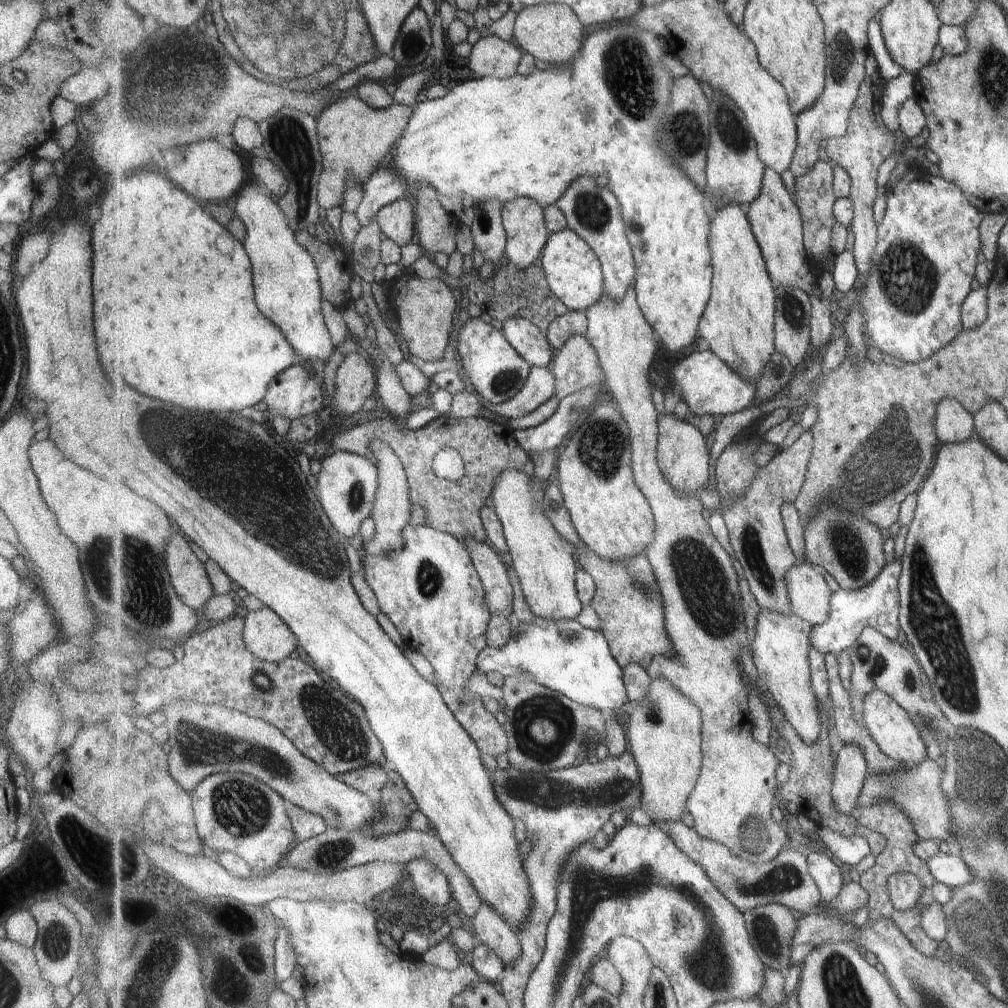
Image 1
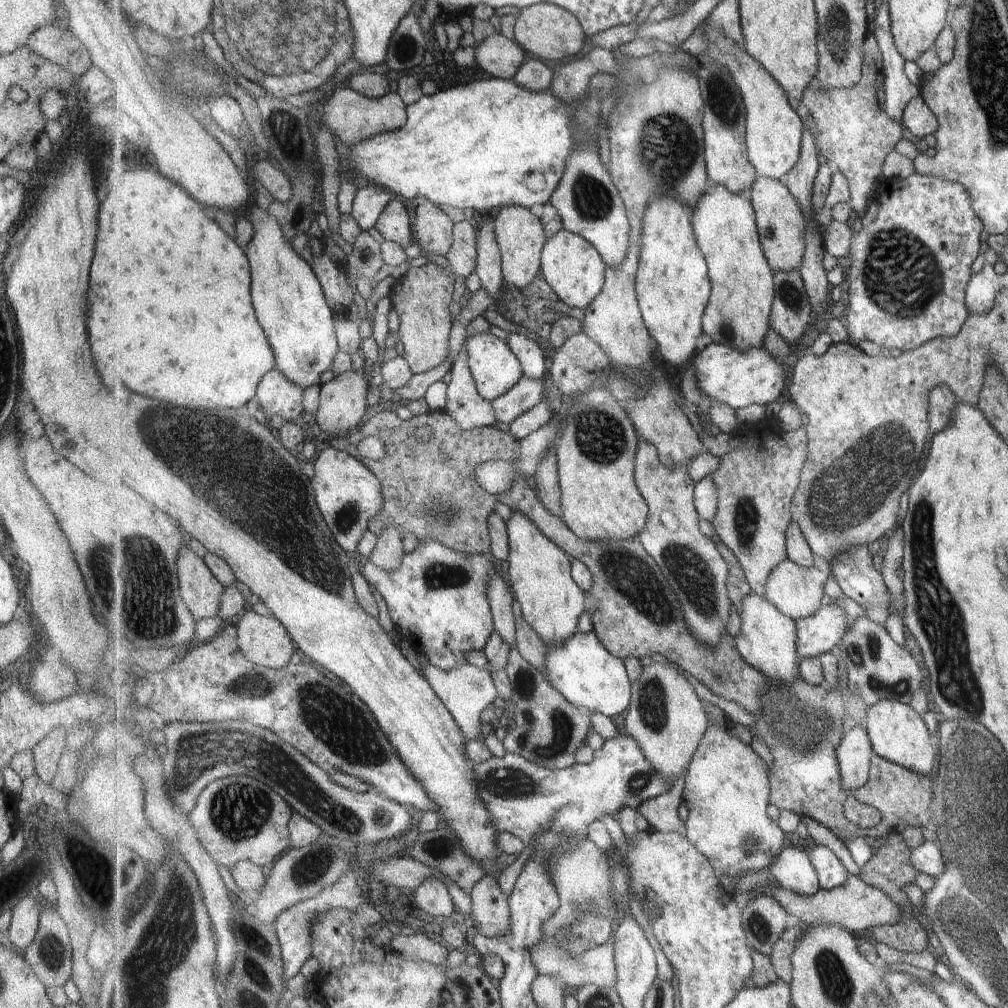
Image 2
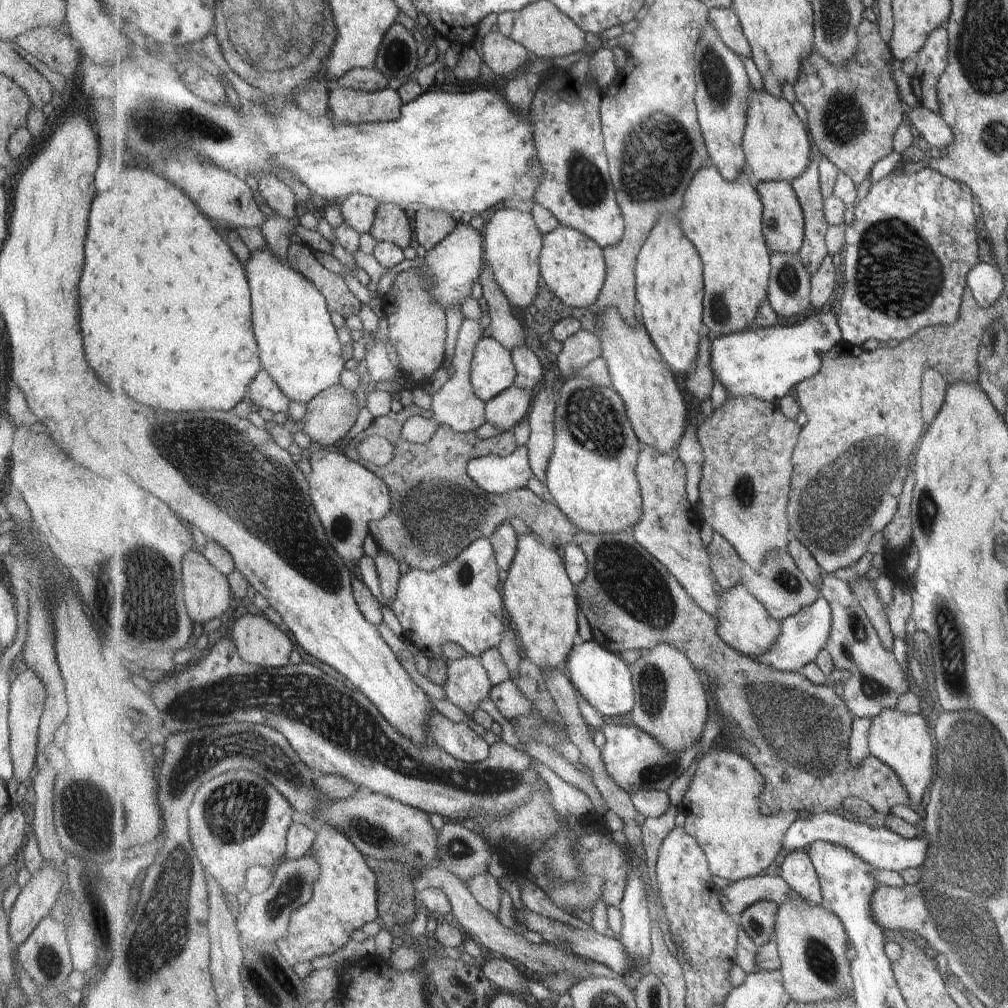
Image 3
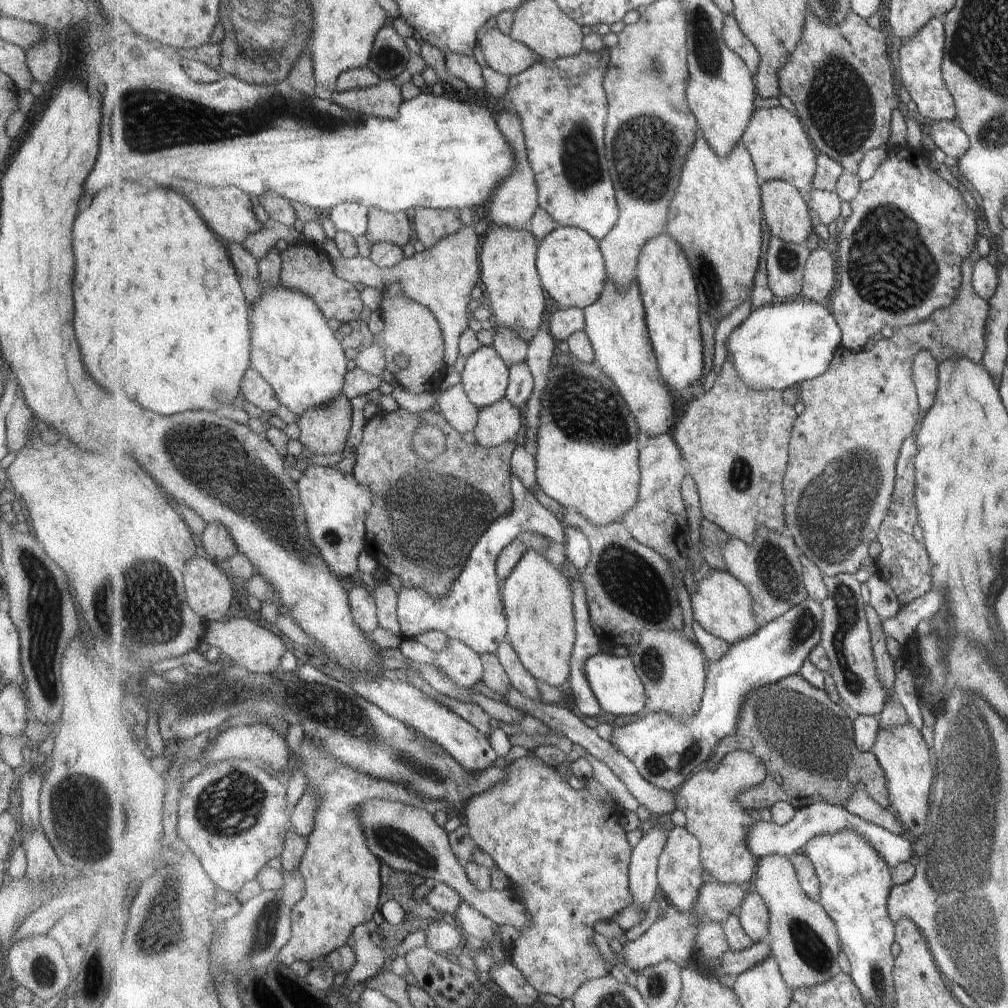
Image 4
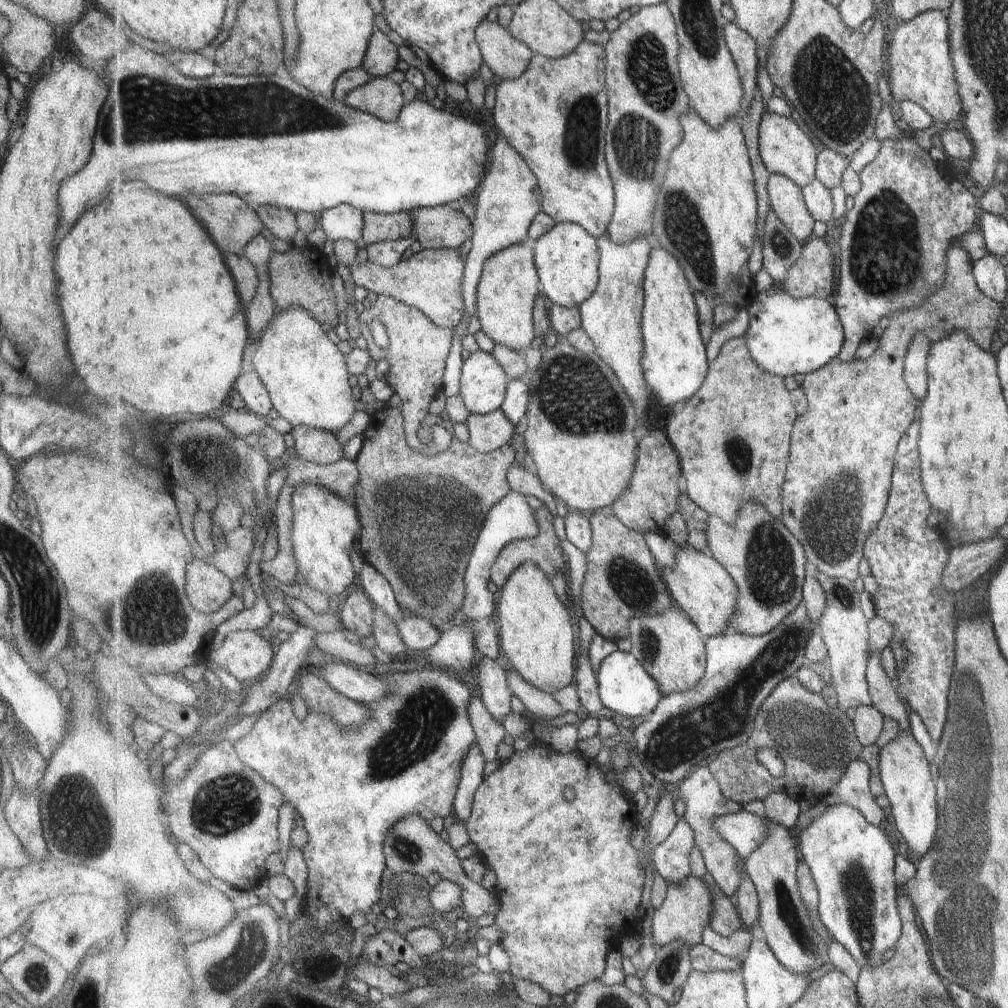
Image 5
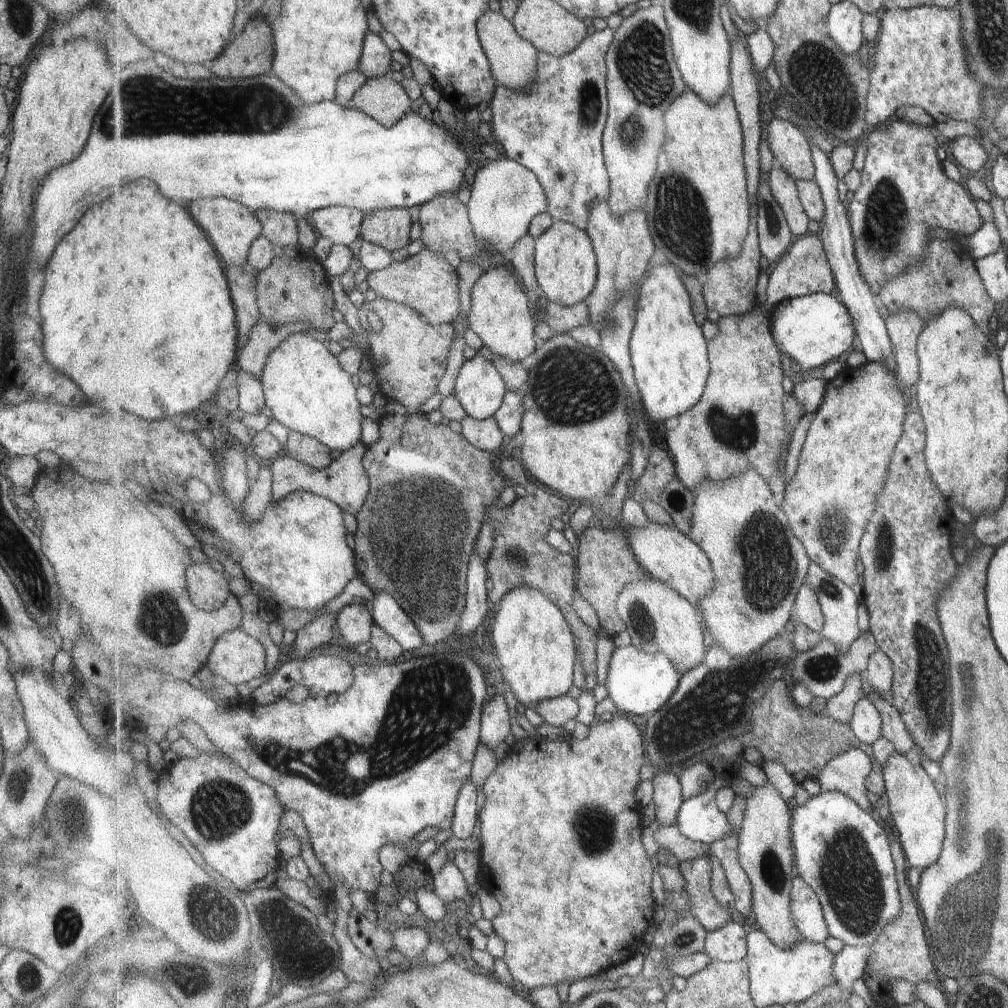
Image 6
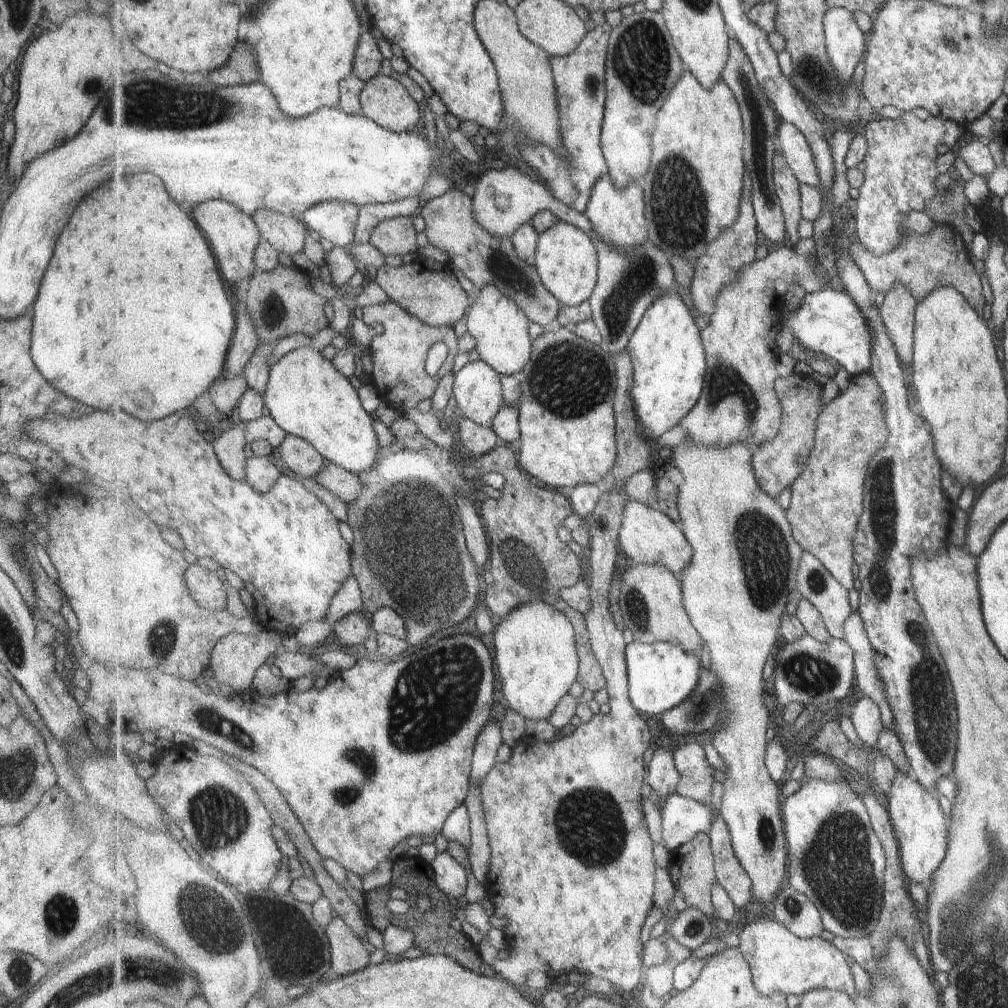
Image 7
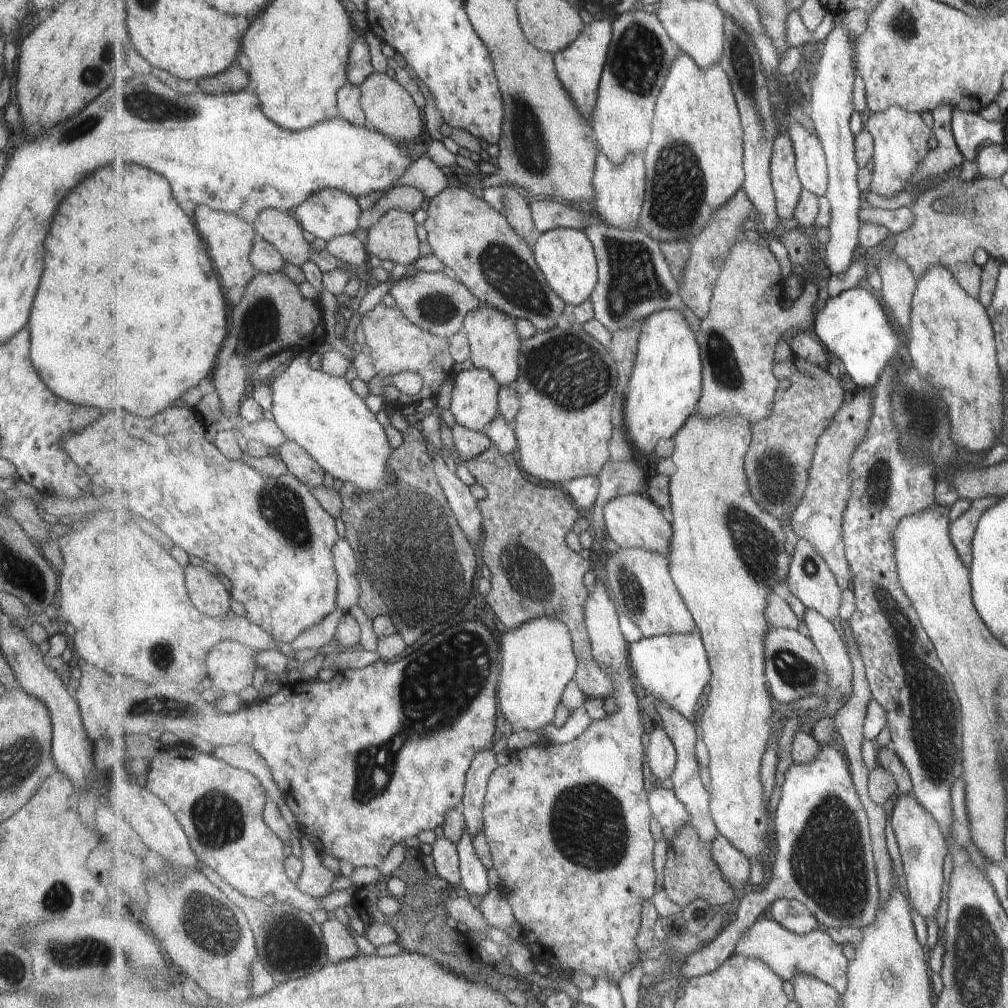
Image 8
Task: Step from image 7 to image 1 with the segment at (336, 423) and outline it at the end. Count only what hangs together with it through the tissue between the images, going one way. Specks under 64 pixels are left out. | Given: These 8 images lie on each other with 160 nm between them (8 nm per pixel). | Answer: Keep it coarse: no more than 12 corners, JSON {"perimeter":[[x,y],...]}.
{"perimeter":[[256,182],[247,228],[259,310],[301,360],[336,345],[317,265]]}

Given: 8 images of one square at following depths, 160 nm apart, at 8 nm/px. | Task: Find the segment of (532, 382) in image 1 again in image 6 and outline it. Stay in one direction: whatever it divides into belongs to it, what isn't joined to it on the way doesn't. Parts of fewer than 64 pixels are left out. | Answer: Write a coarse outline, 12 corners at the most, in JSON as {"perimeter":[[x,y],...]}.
{"perimeter":[[468,415],[461,434],[478,450],[502,452],[509,442],[494,417]]}

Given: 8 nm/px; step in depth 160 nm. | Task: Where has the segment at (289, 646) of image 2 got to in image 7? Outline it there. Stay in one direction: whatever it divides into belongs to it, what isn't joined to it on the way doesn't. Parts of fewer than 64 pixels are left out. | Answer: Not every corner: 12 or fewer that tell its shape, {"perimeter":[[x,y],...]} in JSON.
{"perimeter":[[279,632],[232,633],[210,661],[213,684],[252,690],[282,650]]}

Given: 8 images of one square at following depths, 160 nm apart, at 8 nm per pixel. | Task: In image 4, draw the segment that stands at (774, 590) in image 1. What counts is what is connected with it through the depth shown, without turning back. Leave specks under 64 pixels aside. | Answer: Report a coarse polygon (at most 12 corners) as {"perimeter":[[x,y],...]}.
{"perimeter":[[727,360],[671,435],[704,517],[788,534],[800,416]]}

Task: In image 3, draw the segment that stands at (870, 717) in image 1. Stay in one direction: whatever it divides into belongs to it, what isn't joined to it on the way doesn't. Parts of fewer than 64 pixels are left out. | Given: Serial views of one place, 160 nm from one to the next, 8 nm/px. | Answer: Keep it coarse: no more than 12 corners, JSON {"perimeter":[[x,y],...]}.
{"perimeter":[[885,709],[870,749],[894,768],[925,829],[933,742],[919,713]]}

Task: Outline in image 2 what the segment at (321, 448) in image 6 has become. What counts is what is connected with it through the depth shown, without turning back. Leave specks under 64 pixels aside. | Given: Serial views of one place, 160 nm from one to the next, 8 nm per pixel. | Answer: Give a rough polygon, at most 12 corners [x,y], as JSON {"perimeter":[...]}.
{"perimeter":[[347,371],[321,385],[314,420],[347,434],[367,414],[368,379]]}

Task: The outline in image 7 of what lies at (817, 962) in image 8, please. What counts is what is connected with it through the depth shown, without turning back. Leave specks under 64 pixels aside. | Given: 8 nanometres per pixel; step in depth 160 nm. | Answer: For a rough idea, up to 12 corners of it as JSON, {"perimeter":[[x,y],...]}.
{"perimeter":[[765,916],[737,933],[761,994],[858,996],[847,956]]}

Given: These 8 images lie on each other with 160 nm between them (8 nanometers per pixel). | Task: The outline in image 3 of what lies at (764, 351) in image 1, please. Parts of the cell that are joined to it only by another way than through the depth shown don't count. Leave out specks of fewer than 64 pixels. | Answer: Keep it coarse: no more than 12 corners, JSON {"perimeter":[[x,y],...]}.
{"perimeter":[[713,164],[684,197],[716,339],[768,300],[764,204]]}

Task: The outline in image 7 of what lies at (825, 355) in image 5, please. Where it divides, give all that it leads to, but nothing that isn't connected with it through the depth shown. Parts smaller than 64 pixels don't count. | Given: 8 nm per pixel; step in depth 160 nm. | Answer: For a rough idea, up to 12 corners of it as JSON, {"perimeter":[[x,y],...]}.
{"perimeter":[[807,291],[783,308],[794,342],[850,377],[872,369],[871,326],[851,294]]}

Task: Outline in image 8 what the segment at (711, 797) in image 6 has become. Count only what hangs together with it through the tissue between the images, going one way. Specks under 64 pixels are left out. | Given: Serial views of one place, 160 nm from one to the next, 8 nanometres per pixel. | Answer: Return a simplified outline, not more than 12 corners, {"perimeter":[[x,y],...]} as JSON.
{"perimeter":[[656,783],[652,815],[671,840],[691,817],[673,790]]}

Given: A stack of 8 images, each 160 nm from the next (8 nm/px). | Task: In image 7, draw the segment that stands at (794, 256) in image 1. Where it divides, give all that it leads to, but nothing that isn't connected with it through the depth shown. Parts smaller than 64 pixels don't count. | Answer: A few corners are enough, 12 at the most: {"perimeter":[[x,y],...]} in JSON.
{"perimeter":[[783,152],[775,156],[776,193],[792,244],[799,242],[802,197]]}

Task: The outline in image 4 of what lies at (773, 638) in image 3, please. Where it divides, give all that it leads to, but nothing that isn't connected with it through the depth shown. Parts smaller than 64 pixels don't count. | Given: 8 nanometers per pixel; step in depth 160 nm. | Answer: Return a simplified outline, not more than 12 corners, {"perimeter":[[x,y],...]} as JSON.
{"perimeter":[[711,569],[691,595],[694,619],[729,645],[757,634],[753,596]]}

